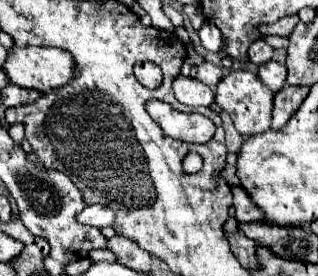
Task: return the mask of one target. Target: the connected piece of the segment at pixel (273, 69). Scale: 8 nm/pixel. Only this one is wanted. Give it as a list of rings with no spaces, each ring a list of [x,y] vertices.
[[[269,61],[269,63],[265,63],[265,65],[261,65],[259,67],[259,79],[273,91],[273,93],[277,93],[283,85],[285,85],[285,77],[287,77],[287,69],[285,69],[285,65],[281,65],[281,63],[275,63],[275,61]]]

